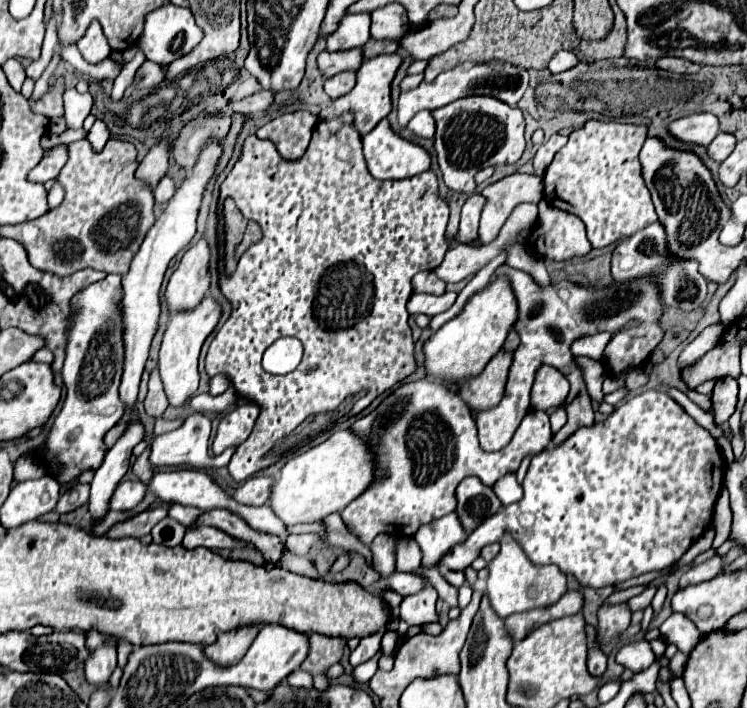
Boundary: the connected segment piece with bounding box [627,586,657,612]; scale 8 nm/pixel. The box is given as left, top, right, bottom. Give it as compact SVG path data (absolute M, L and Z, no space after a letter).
M649 586L649 588L645 588L641 594L629 598L629 600L627 600L629 610L631 610L631 612L637 612L637 610L645 610L647 606L651 606L651 600L653 600L655 592L657 592L657 588L655 588L655 586Z

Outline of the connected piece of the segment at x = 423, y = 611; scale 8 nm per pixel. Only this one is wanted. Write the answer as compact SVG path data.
M427 586L427 590L421 590L417 594L403 598L399 616L401 616L401 620L405 620L407 624L413 624L413 626L437 622L435 602L437 602L437 590L433 586Z

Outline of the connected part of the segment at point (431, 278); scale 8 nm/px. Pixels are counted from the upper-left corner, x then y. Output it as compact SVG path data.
M433 270L417 273L412 279L414 293L442 295L445 293L446 283L437 278Z

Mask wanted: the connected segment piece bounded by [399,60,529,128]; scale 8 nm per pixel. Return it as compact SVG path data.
M463 62L459 66L455 66L453 70L441 72L433 82L421 82L417 88L401 92L399 96L399 126L405 128L407 122L423 108L427 110L435 110L441 106L447 106L449 102L463 98L463 96L471 96L471 94L487 94L487 96L495 96L511 106L517 106L517 102L523 98L525 90L529 88L529 72L519 68L519 66L511 66L507 62Z

